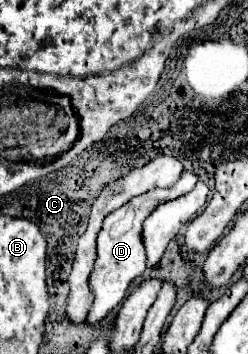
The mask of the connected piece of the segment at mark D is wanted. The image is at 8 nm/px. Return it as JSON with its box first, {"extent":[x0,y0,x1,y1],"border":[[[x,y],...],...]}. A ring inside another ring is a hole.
{"extent":[86,170,198,324],"border":[[[184,170],[182,178],[174,186],[170,186],[170,188],[154,188],[154,190],[142,194],[142,196],[136,196],[134,200],[130,200],[128,204],[124,204],[122,208],[110,212],[104,218],[102,230],[98,234],[98,240],[96,240],[96,264],[94,264],[90,282],[88,282],[90,288],[92,288],[92,294],[94,294],[94,302],[92,302],[92,308],[90,308],[88,318],[86,318],[88,324],[102,322],[126,298],[128,288],[134,282],[134,278],[144,274],[144,270],[146,270],[146,254],[144,254],[144,246],[142,246],[142,240],[140,240],[142,222],[152,214],[152,210],[158,204],[174,200],[178,196],[184,196],[186,192],[190,192],[196,186],[196,182],[198,182],[198,178],[192,172]]]}

